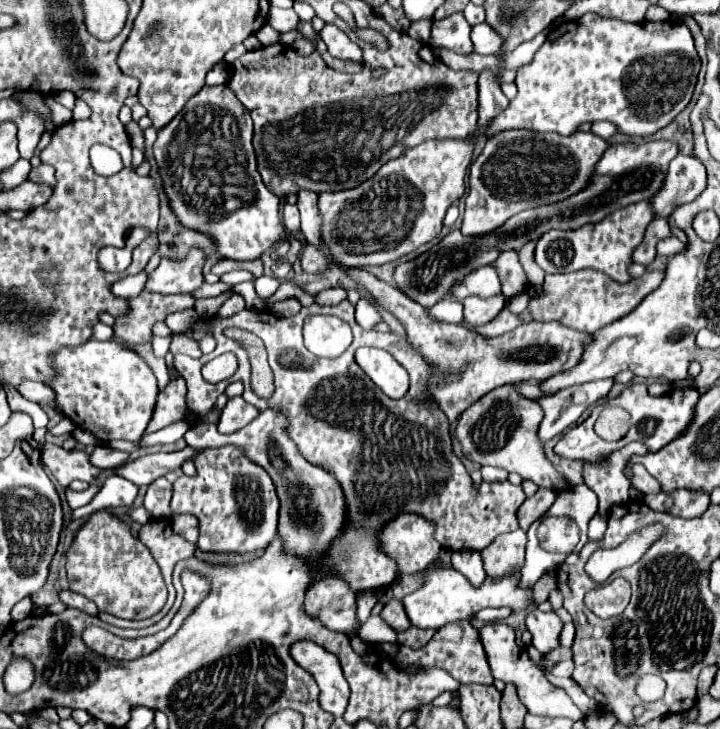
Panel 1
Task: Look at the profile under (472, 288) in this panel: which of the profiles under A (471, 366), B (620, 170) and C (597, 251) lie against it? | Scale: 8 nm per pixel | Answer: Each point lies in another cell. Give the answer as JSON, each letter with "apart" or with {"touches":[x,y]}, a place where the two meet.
{"A":"apart","B":{"touches":[466,276]},"C":"apart"}

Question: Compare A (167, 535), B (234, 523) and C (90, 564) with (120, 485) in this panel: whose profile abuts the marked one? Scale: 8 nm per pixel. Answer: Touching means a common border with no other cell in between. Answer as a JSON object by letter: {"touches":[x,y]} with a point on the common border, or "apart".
{"A":"apart","B":"apart","C":{"touches":[99,510]}}

